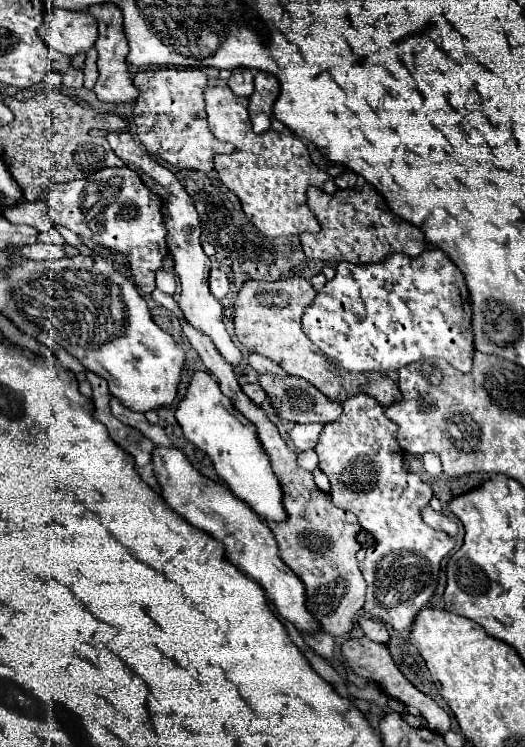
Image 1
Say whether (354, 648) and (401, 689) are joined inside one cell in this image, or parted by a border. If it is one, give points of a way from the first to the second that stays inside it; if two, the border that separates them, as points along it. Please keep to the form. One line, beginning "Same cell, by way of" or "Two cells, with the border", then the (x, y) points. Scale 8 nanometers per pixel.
Same cell, by way of (381, 670)

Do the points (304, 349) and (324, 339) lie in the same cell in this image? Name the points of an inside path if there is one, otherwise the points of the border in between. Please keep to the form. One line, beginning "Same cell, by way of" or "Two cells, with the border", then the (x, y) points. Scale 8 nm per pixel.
Two cells, with the border (317, 293), (315, 300), (309, 305), (308, 310), (303, 313), (302, 326), (305, 335), (332, 362), (336, 362), (342, 368), (352, 372), (368, 372)

